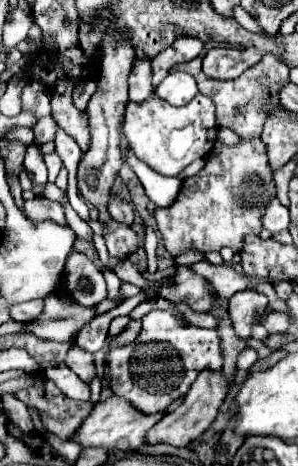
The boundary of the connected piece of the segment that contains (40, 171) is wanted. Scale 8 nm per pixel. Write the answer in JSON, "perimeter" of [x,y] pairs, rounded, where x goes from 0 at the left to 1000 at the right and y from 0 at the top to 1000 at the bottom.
{"perimeter":[[[94,309],[87,313],[87,335],[81,335],[81,356],[87,365],[114,369],[114,416],[121,421],[141,421],[141,399],[154,395],[154,352],[148,352],[148,339],[128,322],[121,309]]]}

